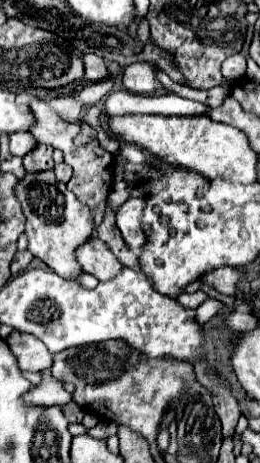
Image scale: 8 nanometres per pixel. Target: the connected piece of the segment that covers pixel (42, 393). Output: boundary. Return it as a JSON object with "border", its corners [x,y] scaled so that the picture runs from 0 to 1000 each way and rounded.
{"border":[[[169,799],[162,825],[146,834],[123,834],[115,847],[85,851],[85,864],[115,877],[154,877],[154,881],[192,881],[192,877],[238,877],[277,864],[277,855],[246,842],[246,829],[215,821],[192,799]]]}

